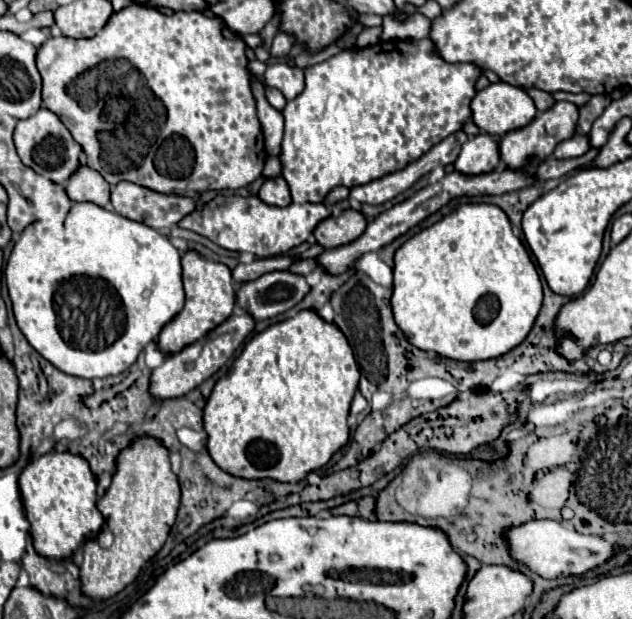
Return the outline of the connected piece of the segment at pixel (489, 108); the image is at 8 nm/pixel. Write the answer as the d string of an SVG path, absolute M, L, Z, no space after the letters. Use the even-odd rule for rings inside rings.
M494 83L478 91L472 101L472 121L490 135L522 129L536 113L536 105L528 93L508 83Z

